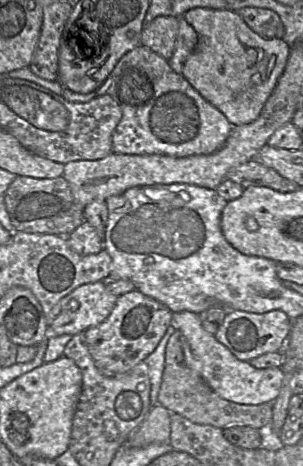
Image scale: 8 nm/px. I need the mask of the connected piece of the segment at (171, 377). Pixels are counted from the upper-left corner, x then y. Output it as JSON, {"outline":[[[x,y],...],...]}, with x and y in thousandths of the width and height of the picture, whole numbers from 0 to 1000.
{"outline":[[[578,708],[548,740],[521,865],[561,886],[591,888],[644,910],[696,912],[729,921],[759,912],[812,912],[878,925],[901,897],[898,865],[785,867],[736,856],[706,841],[670,813],[663,783],[637,762],[611,721],[591,708]]]}

